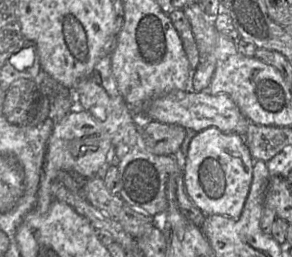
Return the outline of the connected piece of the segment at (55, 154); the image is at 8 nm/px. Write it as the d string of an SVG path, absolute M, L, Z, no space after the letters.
M85 110L69 112L61 121L54 124L48 139L40 168L40 182L34 209L40 214L49 211L54 200L51 194L51 185L56 180L59 171L76 172L85 178L100 175L110 163L111 150L112 142L109 133L89 112Z

